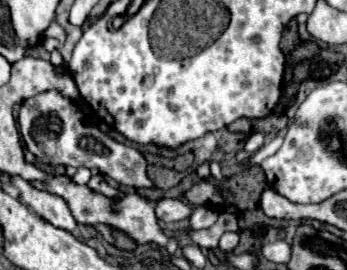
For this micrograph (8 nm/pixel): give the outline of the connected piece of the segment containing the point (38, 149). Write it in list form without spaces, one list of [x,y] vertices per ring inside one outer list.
[[[50,89],[26,99],[18,113],[20,135],[26,147],[48,165],[72,165],[96,169],[102,175],[118,181],[128,187],[154,187],[142,169],[142,153],[130,145],[118,143],[106,133],[102,133],[78,107],[72,99],[64,97],[60,91]]]

